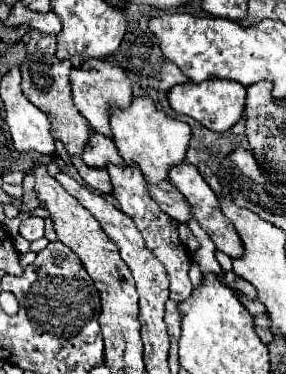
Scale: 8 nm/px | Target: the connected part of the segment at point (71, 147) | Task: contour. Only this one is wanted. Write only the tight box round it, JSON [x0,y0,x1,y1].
[22,55,92,155]

